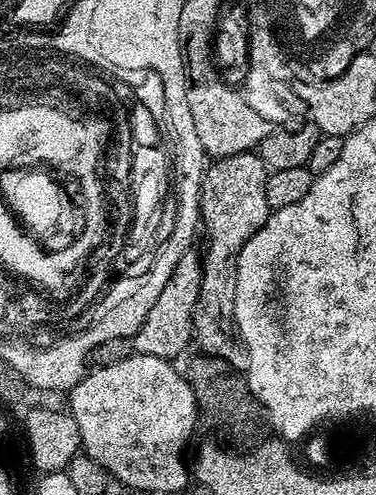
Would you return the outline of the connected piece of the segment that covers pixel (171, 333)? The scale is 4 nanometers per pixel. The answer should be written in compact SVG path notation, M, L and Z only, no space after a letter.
M189 250L178 258L178 266L170 274L166 286L162 286L162 294L158 294L158 302L150 306L150 314L146 314L146 322L136 335L131 337L132 347L142 355L153 355L168 361L175 361L175 356L180 356L194 340L192 330L192 315L198 302L198 294L202 290L202 274L204 273L204 261L201 253Z

